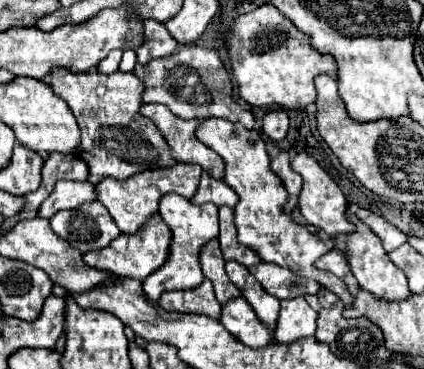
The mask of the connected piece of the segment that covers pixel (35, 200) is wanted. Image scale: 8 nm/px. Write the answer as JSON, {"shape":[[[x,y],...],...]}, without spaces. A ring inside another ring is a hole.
{"shape":[[[51,153],[49,159],[43,165],[43,183],[35,193],[29,193],[25,199],[29,201],[29,213],[25,217],[35,217],[37,211],[33,207],[39,207],[53,191],[55,183],[59,179],[73,179],[73,181],[87,181],[89,179],[89,169],[85,161],[81,161],[75,155],[65,155],[65,153]]]}

